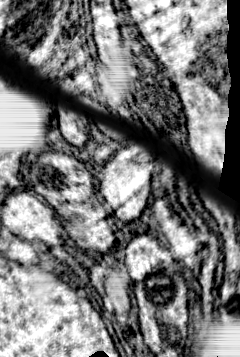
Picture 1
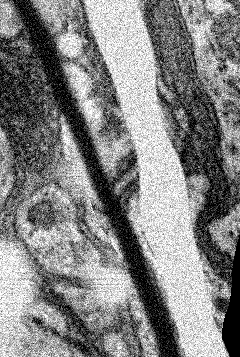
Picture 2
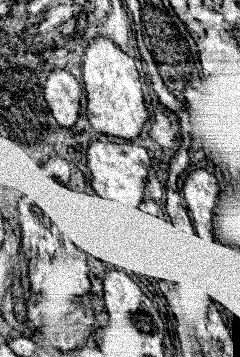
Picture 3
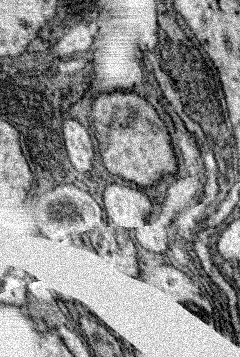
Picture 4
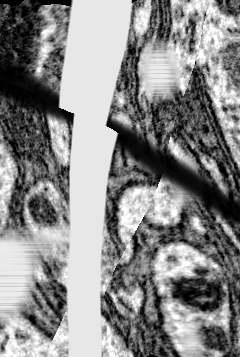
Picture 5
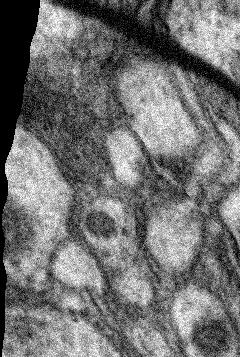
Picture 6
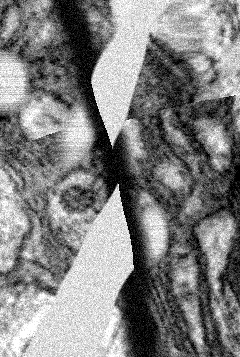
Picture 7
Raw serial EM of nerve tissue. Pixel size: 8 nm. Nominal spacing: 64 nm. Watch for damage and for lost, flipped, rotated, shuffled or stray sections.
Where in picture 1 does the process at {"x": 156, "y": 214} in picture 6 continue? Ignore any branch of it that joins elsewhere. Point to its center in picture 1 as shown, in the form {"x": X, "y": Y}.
{"x": 125, "y": 182}

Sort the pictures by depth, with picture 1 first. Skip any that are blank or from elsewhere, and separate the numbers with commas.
1, 6, 5, 4, 2, 3, 7

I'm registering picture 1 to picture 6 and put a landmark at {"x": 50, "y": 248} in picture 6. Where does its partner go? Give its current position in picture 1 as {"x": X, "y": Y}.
{"x": 2, "y": 199}

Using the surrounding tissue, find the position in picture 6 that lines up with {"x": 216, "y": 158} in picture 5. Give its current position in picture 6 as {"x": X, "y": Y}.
{"x": 232, "y": 126}

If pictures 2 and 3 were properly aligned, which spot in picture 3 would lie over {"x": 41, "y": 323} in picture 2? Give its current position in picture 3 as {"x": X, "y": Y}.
{"x": 23, "y": 356}

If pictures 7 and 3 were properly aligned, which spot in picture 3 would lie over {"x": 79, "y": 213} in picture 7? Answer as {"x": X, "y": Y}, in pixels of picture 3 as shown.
{"x": 47, "y": 230}

